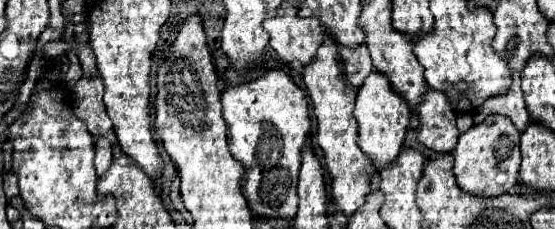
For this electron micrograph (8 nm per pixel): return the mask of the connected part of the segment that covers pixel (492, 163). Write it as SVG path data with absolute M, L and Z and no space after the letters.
M497 115L491 121L479 123L471 127L467 133L459 137L459 143L453 151L455 159L455 177L457 185L471 195L477 197L499 197L509 193L513 185L519 183L519 167L521 167L521 153L519 153L519 137L521 133L515 129L511 119Z

